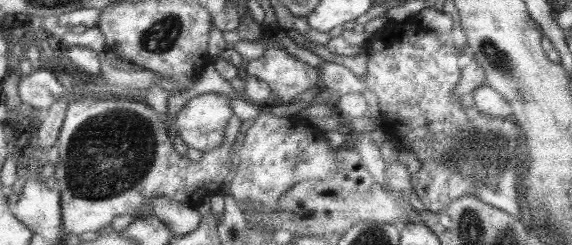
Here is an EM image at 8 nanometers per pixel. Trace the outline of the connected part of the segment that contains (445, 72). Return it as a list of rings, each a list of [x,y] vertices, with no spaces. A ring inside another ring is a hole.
[[[416,18],[400,23],[387,22],[375,34],[365,40],[367,52],[365,82],[355,86],[357,90],[370,91],[376,96],[379,106],[379,126],[385,136],[396,143],[398,150],[407,144],[419,161],[419,170],[410,174],[410,185],[423,204],[425,211],[432,213],[451,208],[453,201],[466,194],[493,208],[519,218],[524,209],[521,192],[517,189],[517,166],[521,165],[515,140],[521,135],[520,128],[511,118],[493,118],[478,113],[473,106],[461,107],[458,98],[453,98],[453,87],[460,76],[457,59],[461,55],[453,43],[441,40],[428,28],[417,24]]]

